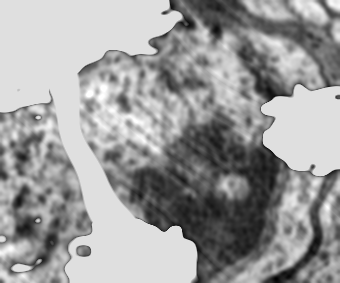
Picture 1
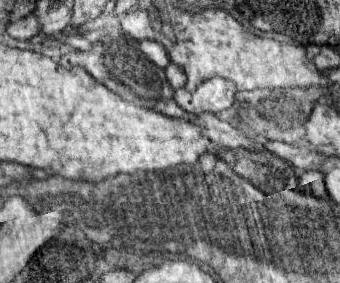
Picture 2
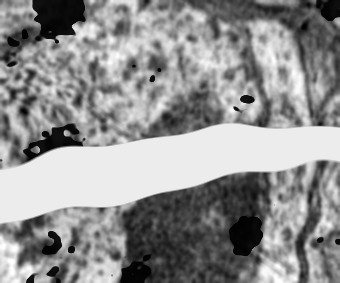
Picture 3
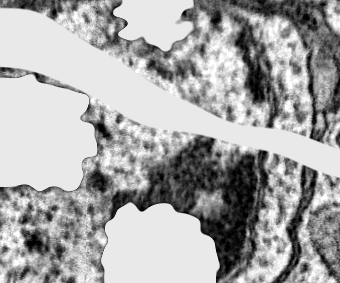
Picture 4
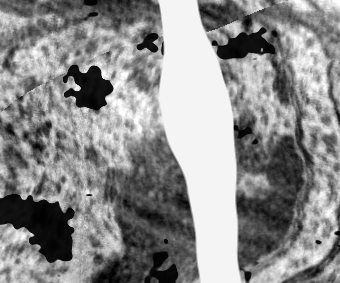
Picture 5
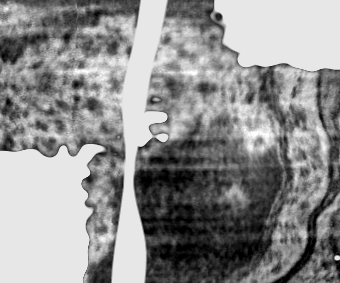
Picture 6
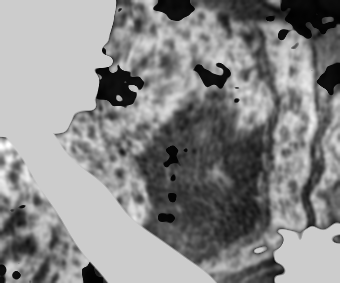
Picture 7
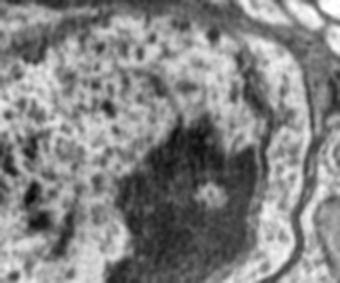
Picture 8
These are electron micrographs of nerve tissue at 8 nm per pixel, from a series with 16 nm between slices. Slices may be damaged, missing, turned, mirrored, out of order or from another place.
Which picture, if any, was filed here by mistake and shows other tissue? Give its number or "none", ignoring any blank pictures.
2

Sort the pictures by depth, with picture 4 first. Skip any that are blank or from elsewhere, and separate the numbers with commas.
4, 5, 1, 8, 6, 7, 3

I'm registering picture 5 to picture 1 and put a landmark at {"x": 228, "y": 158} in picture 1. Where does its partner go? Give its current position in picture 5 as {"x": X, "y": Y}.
{"x": 247, "y": 156}

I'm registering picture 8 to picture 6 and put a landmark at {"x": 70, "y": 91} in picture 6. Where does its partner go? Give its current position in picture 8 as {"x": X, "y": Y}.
{"x": 90, "y": 93}

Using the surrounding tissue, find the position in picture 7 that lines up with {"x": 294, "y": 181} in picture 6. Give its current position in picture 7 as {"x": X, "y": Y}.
{"x": 276, "y": 161}

